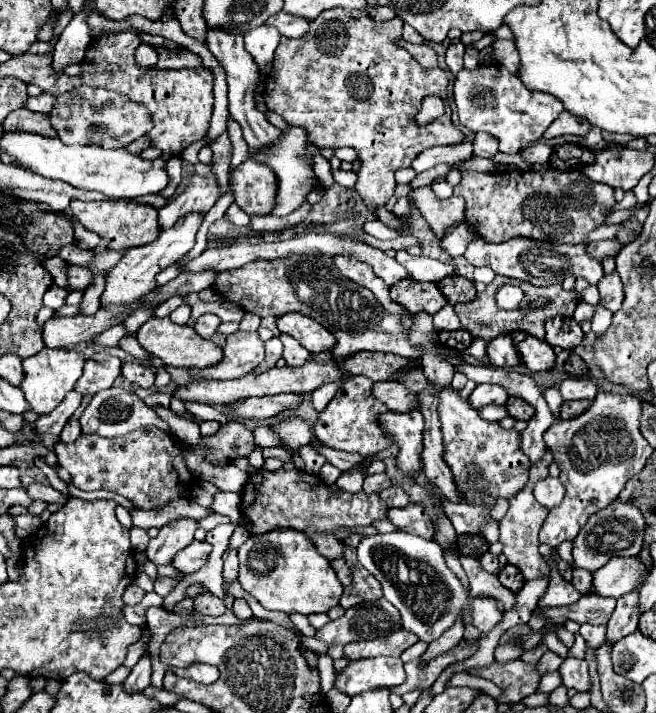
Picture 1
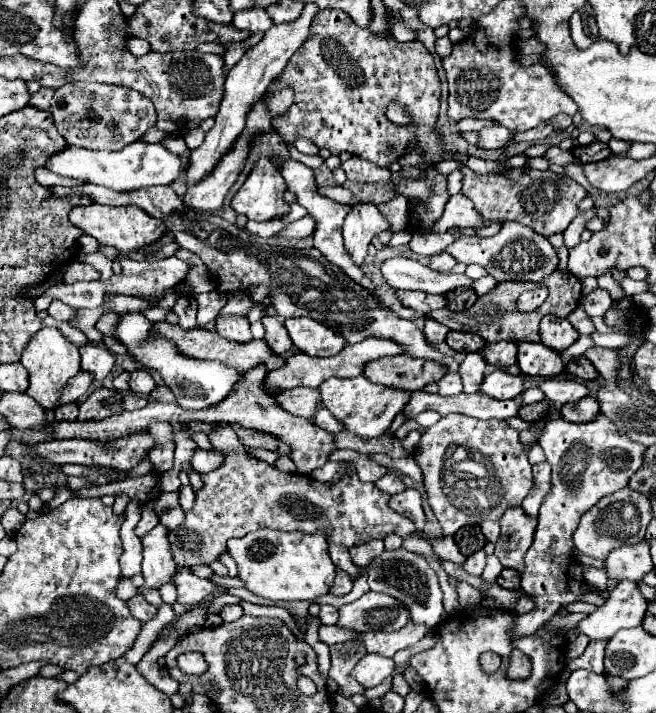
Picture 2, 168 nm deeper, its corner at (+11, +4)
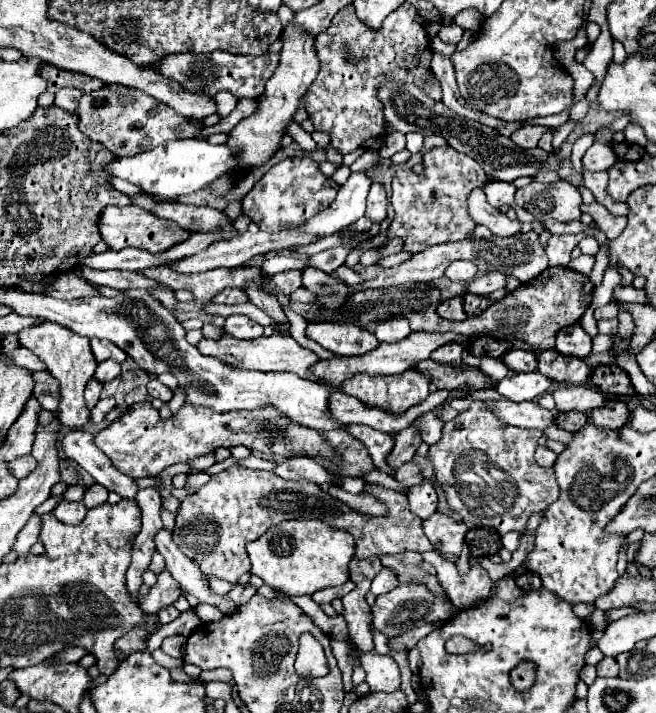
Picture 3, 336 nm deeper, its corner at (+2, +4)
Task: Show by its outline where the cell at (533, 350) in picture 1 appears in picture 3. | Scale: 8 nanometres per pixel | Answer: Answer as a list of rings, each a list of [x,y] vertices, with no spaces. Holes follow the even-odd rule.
[[[545,350],[539,352],[539,372],[561,384],[585,384],[593,368],[581,358],[565,358],[555,350]]]

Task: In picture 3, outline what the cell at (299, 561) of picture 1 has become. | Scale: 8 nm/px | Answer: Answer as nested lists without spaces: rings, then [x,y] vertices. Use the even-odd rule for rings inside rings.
[[[287,520],[251,542],[247,552],[251,558],[251,572],[263,578],[267,586],[281,590],[285,596],[303,596],[349,580],[355,540],[347,530],[333,528],[321,520]]]

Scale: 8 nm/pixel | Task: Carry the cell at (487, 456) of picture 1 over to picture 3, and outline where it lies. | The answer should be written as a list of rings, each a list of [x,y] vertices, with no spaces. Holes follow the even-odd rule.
[[[475,400],[465,412],[461,412],[455,420],[443,426],[443,438],[439,444],[431,446],[429,460],[433,462],[437,480],[441,482],[447,494],[447,504],[451,506],[451,510],[455,510],[461,516],[465,526],[469,528],[491,526],[497,528],[499,534],[507,534],[507,532],[525,534],[527,520],[533,514],[545,512],[547,506],[559,498],[559,484],[553,476],[553,470],[541,468],[533,458],[537,440],[541,436],[543,436],[541,430],[523,430],[501,422],[481,400]]]

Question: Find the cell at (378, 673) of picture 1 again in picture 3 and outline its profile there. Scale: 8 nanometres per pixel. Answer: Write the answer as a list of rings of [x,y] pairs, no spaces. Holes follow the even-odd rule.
[[[375,652],[361,654],[361,666],[367,672],[367,684],[371,692],[395,692],[401,686],[401,672],[391,656]]]

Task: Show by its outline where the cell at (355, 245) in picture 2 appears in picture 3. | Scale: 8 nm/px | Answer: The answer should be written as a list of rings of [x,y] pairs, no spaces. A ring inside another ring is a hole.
[[[371,184],[369,196],[367,196],[367,216],[371,216],[373,222],[381,222],[387,216],[387,192],[381,184]]]

